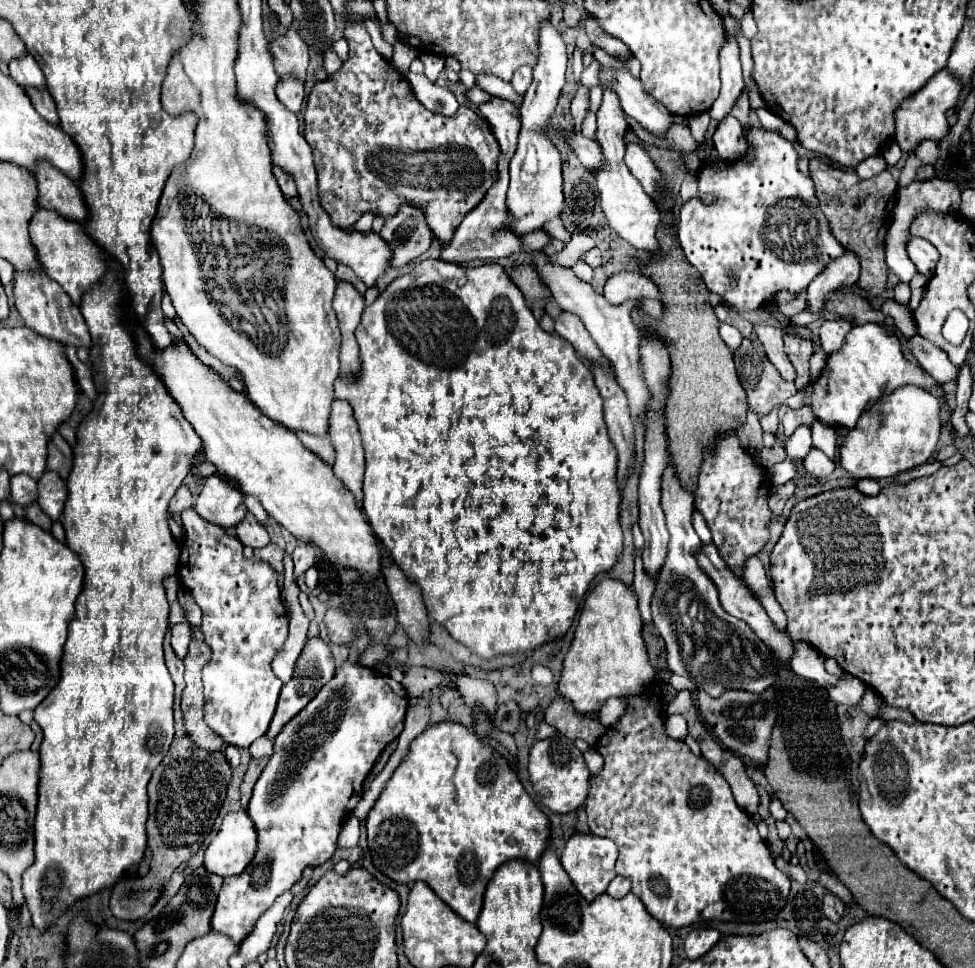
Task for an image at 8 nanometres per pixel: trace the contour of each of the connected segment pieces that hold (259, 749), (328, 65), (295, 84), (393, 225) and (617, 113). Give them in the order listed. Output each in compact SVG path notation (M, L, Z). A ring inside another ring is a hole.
M260 737L254 745L250 745L250 755L252 757L270 757L272 751L274 751L274 743L268 737Z
M326 47L326 49L324 49L324 69L328 71L328 77L332 77L340 67L342 67L340 57L334 53L332 47Z
M284 75L278 79L276 95L290 111L296 113L304 103L304 81L296 75Z
M402 205L398 215L386 219L380 237L388 245L392 245L390 265L394 269L400 269L410 261L416 261L422 253L428 251L432 243L432 233L426 225L426 219L422 217L422 211L418 207L408 205Z
M610 89L604 91L604 101L602 101L596 117L598 117L598 129L596 129L594 141L602 149L602 167L590 169L590 171L596 179L596 187L600 191L600 203L602 203L604 215L608 219L608 225L636 249L654 253L654 251L658 251L656 225L660 221L660 211L656 209L654 201L644 193L640 181L630 173L630 169L624 163L624 151L626 151L624 133L628 129L628 123L624 119L622 107L618 105L618 99L614 97L614 91L610 91Z

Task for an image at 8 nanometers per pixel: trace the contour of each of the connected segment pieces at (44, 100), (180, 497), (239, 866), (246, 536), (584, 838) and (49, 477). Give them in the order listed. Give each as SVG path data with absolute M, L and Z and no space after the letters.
M26 87L26 93L28 93L28 97L32 99L36 111L38 111L46 121L50 121L52 125L58 125L56 103L54 103L54 99L50 97L48 89L32 89L32 87Z
M186 485L182 487L182 489L178 489L178 493L172 497L172 501L170 501L170 511L178 511L178 513L182 513L186 507L190 507L192 505L192 495L190 495L190 491L186 489Z
M244 811L228 813L204 855L204 869L220 877L232 877L246 869L256 849L254 823Z
M246 513L246 517L236 525L236 535L242 541L242 545L248 547L266 547L270 543L268 539L268 531L264 529L262 523L256 521L256 517L252 513Z
M574 833L562 851L562 865L566 869L566 873L570 875L574 887L580 891L580 895L586 901L594 901L598 895L602 895L608 887L608 883L616 877L614 871L614 863L618 857L618 847L612 839L606 837L596 837L592 833Z
M46 471L38 479L38 505L52 519L58 521L66 503L66 481L58 477L54 471Z

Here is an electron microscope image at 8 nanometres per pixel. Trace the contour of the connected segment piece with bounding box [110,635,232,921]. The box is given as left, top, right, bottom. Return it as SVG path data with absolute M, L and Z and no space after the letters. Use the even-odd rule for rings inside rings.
M166 635L164 641L164 653L166 653L166 665L174 679L174 725L176 735L170 745L168 755L154 771L150 783L148 783L148 821L146 821L146 835L148 835L148 847L152 849L152 861L150 871L144 877L138 879L120 879L110 897L110 909L118 919L140 919L144 917L156 899L160 897L162 889L166 887L172 871L180 867L184 861L188 861L202 845L204 837L212 829L214 819L218 817L218 811L222 807L222 801L226 797L226 787L230 783L232 769L224 757L222 751L216 751L214 757L196 747L194 741L188 737L182 713L180 713L180 695L184 691L184 663L176 657L176 653L170 647L170 635ZM124 881L124 889L122 889Z

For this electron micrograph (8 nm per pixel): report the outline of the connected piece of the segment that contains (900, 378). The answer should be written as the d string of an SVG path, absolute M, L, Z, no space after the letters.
M876 323L854 325L846 335L842 349L828 355L822 373L816 379L810 379L808 385L812 387L812 395L806 397L804 405L814 411L816 419L830 427L844 425L848 429L856 425L860 411L864 411L868 403L880 399L882 395L902 385L918 385L930 389L930 393L938 393L938 397L944 395L938 389L936 381L932 377L926 377L924 369L906 361L900 349L900 341L894 335L888 335Z

